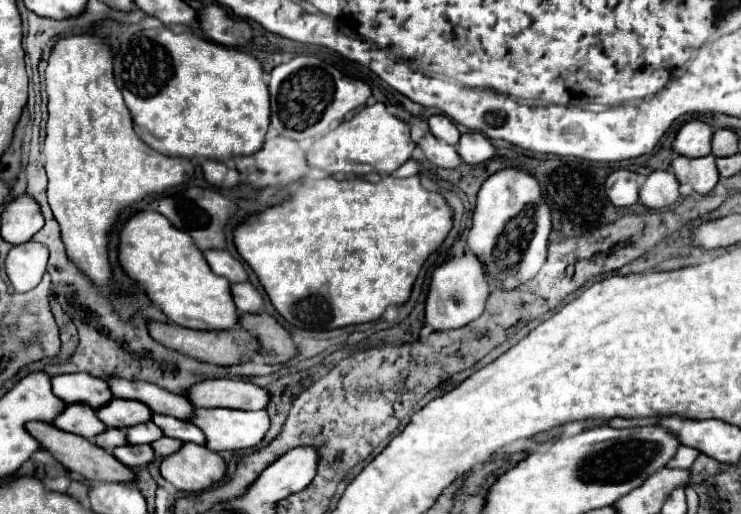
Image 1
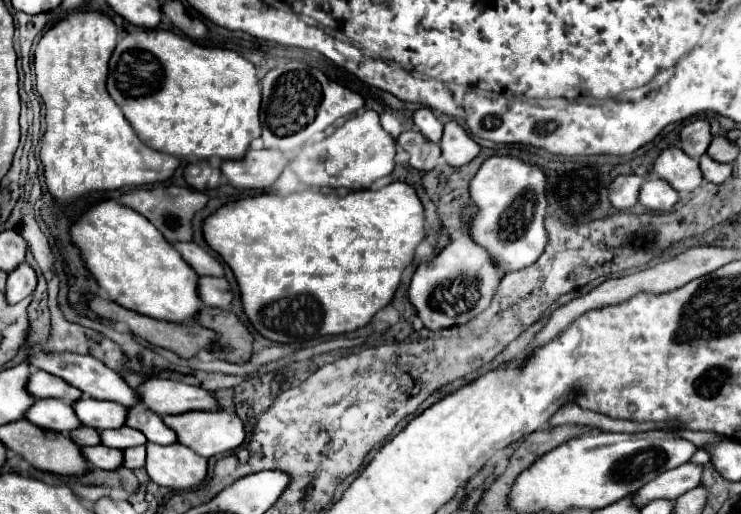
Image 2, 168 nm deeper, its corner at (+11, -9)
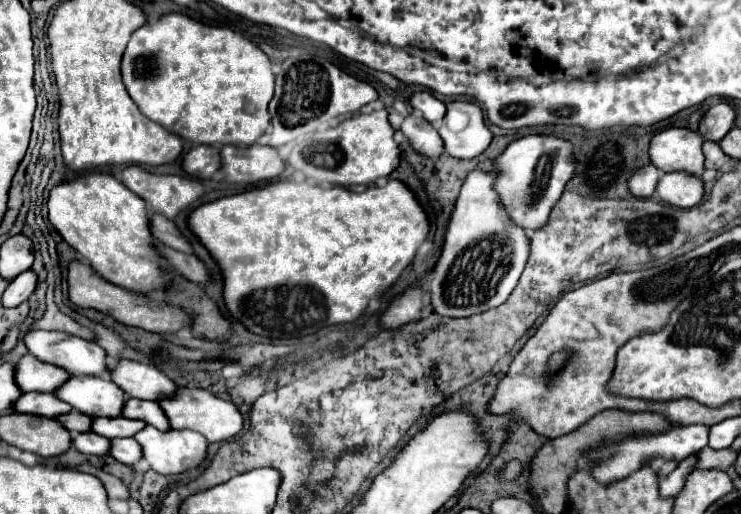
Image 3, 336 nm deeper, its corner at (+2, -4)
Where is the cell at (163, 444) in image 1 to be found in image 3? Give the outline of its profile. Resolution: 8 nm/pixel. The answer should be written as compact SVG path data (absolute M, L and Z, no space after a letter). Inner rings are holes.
M117 438L111 440L109 454L127 466L133 466L135 462L141 460L141 446L133 438Z

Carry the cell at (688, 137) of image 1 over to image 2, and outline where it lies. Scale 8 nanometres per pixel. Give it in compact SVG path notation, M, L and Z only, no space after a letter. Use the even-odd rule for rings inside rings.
M698 119L694 123L688 123L680 131L680 147L684 149L684 153L692 155L694 159L698 159L706 153L710 141L712 141L710 123L706 119Z

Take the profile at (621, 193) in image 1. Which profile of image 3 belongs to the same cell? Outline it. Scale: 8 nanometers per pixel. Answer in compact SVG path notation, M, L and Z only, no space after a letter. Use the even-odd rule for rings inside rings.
M647 164L643 168L639 168L631 180L629 180L629 188L631 194L637 198L651 198L655 194L657 188L657 180L663 176L663 172L659 168L655 168L653 164Z

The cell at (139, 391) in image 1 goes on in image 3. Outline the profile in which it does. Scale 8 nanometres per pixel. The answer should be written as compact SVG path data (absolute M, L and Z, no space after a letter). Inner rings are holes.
M29 330L25 334L23 342L29 348L29 354L39 358L41 362L61 366L69 374L75 374L75 376L105 376L109 372L107 362L105 362L105 350L95 342L77 338L77 336L69 336L69 334L57 332L57 330Z

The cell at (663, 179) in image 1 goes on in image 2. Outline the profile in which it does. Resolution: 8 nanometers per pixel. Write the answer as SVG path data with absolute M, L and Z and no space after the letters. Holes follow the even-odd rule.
M650 177L644 181L642 189L640 189L640 197L638 203L650 211L672 211L672 207L678 201L678 193L664 181L658 177Z

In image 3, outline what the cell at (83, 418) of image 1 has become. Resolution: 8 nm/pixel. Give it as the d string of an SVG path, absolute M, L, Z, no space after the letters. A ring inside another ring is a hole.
M27 392L21 394L19 400L15 402L15 412L25 412L25 414L37 414L45 418L57 418L59 414L65 414L71 410L69 404L61 402L55 394L45 394L45 392Z

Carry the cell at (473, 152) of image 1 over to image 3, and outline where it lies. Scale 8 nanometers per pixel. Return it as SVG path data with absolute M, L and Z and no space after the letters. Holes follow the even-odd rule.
M465 100L447 104L447 114L439 126L439 134L445 142L445 150L453 158L461 160L469 160L485 152L493 138L483 120L481 108Z

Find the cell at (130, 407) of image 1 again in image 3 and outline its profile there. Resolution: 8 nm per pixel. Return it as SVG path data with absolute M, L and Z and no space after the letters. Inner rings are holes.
M71 376L67 380L67 384L61 384L55 390L55 396L59 400L65 400L67 404L71 404L71 408L75 408L75 410L79 410L87 416L115 418L115 416L121 416L121 410L123 410L123 404L125 404L125 394L107 376Z

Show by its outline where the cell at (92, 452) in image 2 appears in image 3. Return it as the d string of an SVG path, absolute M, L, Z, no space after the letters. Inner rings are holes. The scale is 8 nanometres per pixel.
M85 432L85 434L75 434L73 436L73 448L77 448L83 454L95 454L103 456L109 452L109 440L103 436L97 436L95 432Z

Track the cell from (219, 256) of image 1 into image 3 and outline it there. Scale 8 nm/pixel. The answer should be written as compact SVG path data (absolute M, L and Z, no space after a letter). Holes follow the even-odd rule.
M151 214L149 230L151 230L155 240L159 240L159 242L163 242L163 244L167 244L179 252L191 252L193 254L191 244L181 236L181 232L177 230L177 226L171 220L165 220L165 216Z

